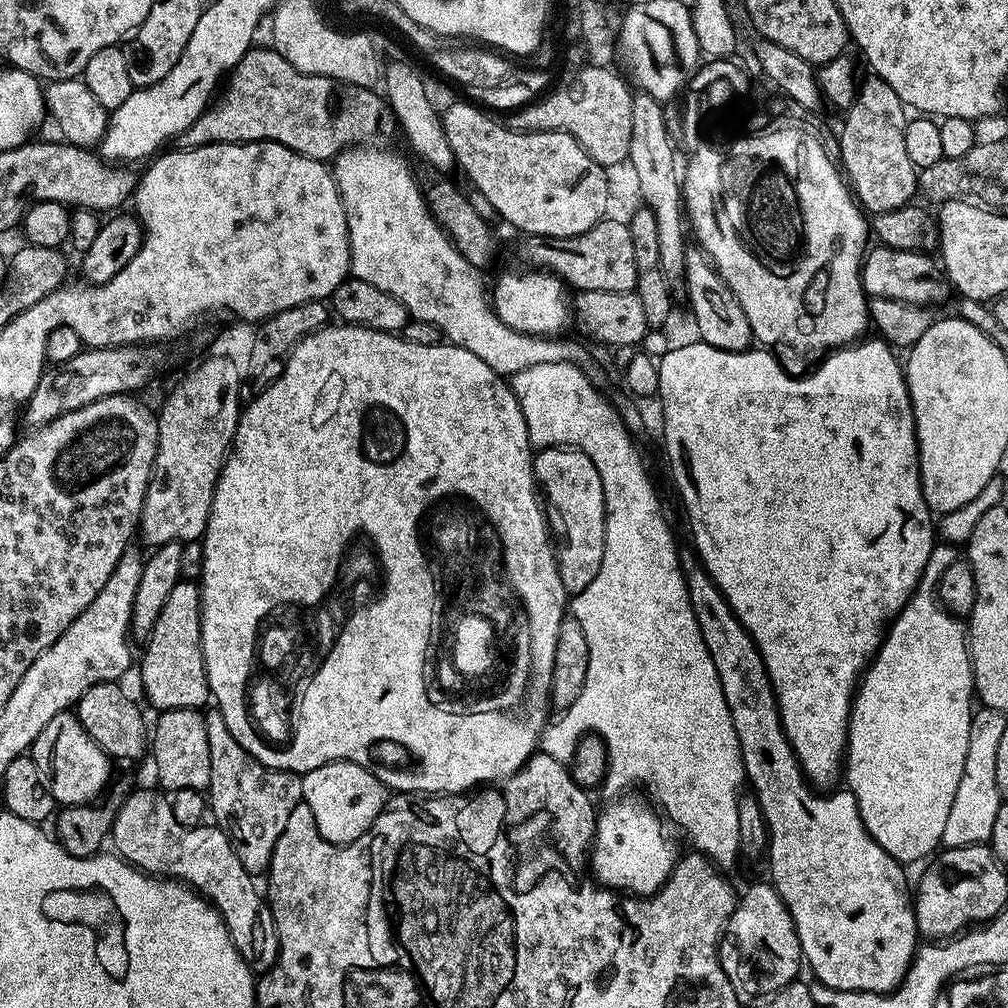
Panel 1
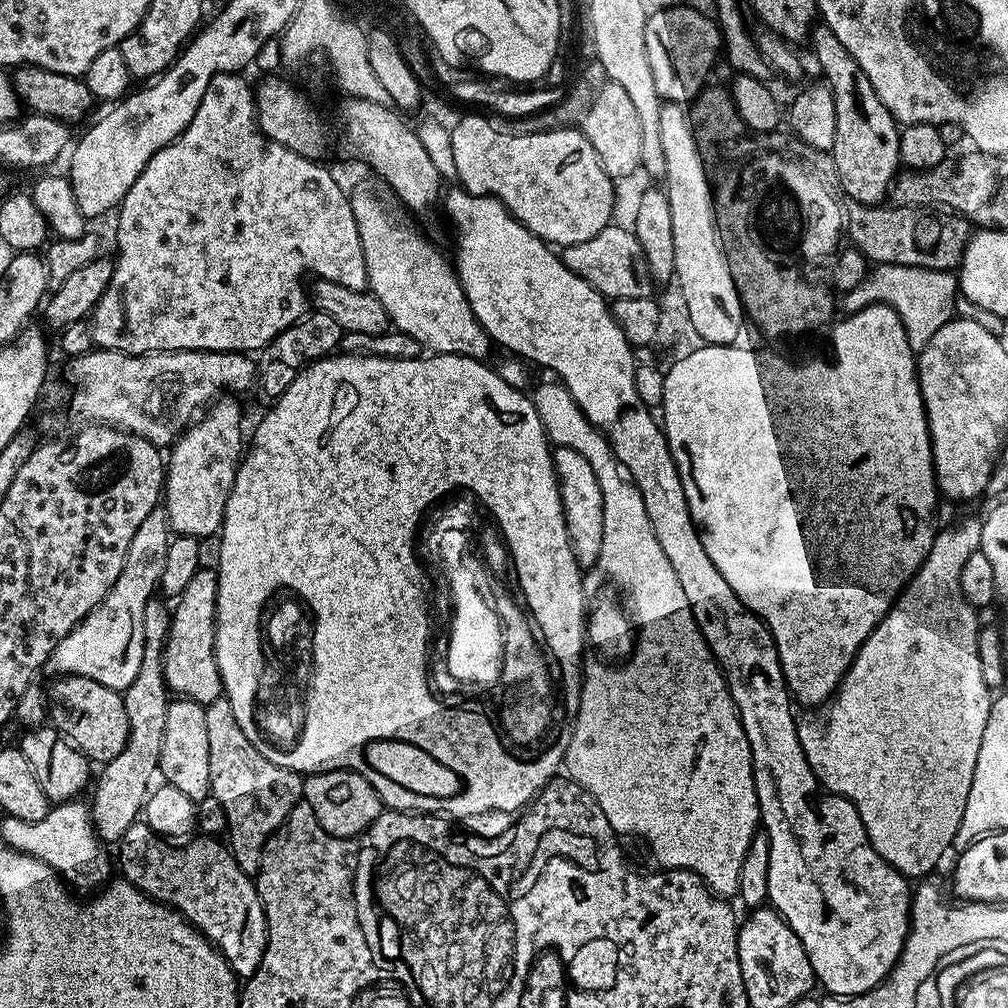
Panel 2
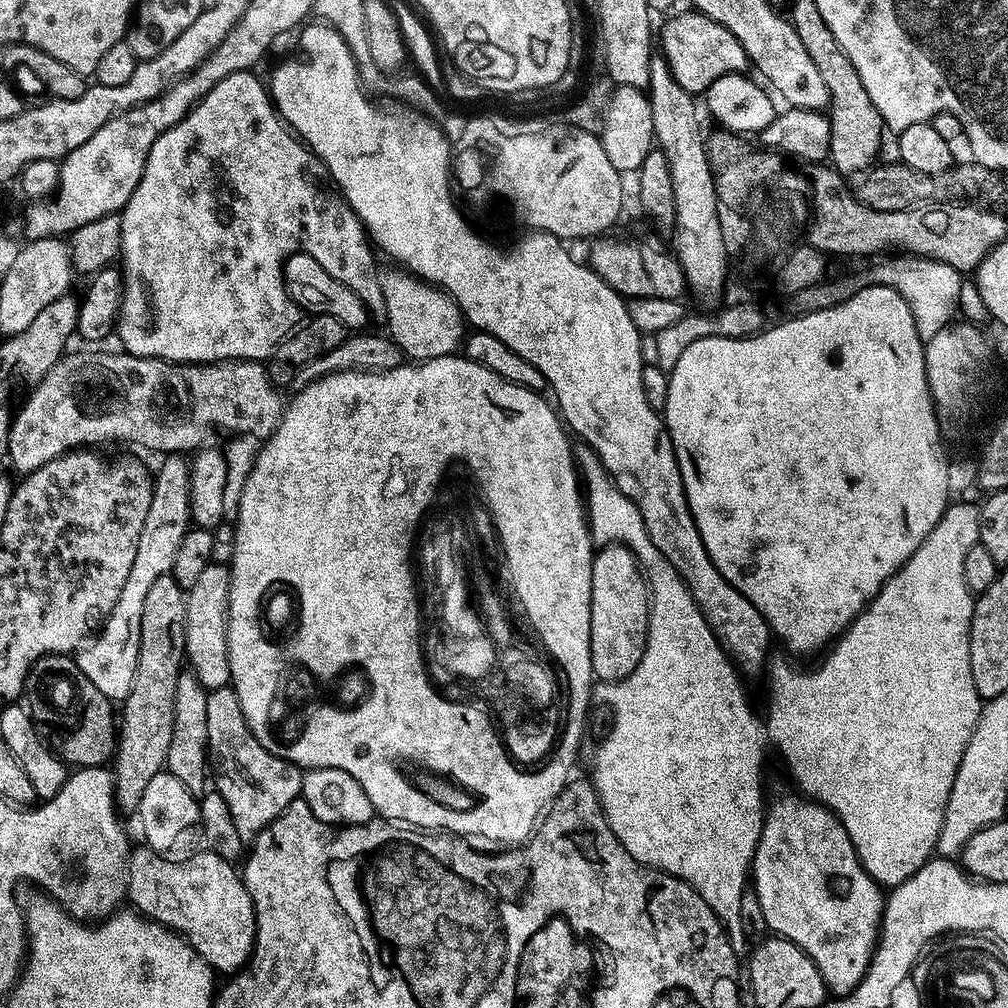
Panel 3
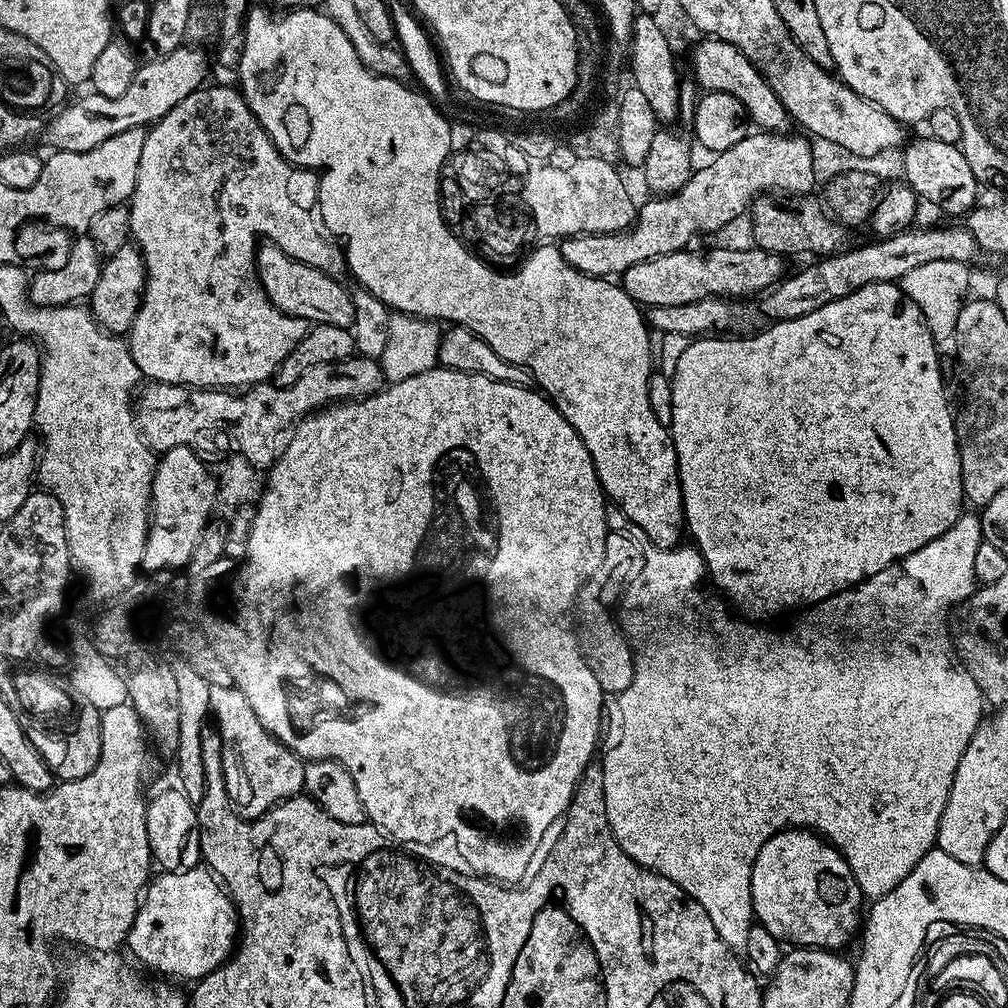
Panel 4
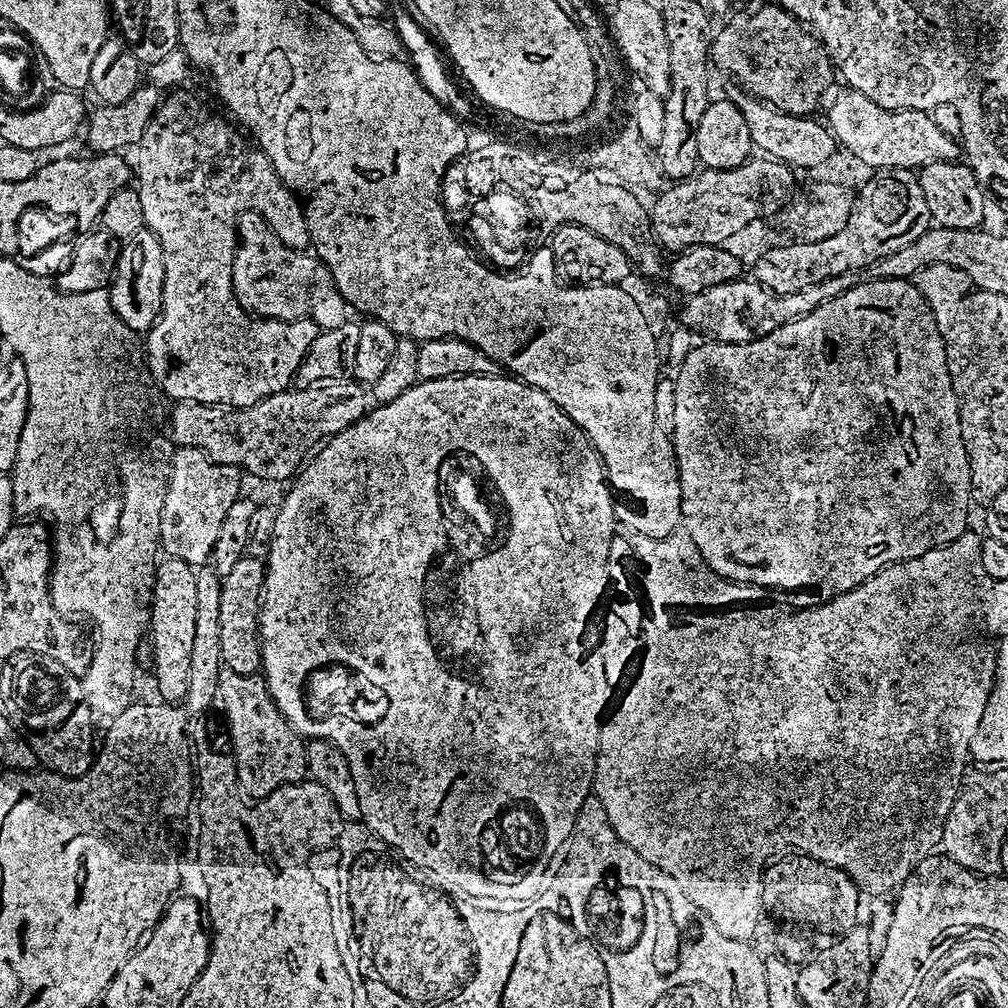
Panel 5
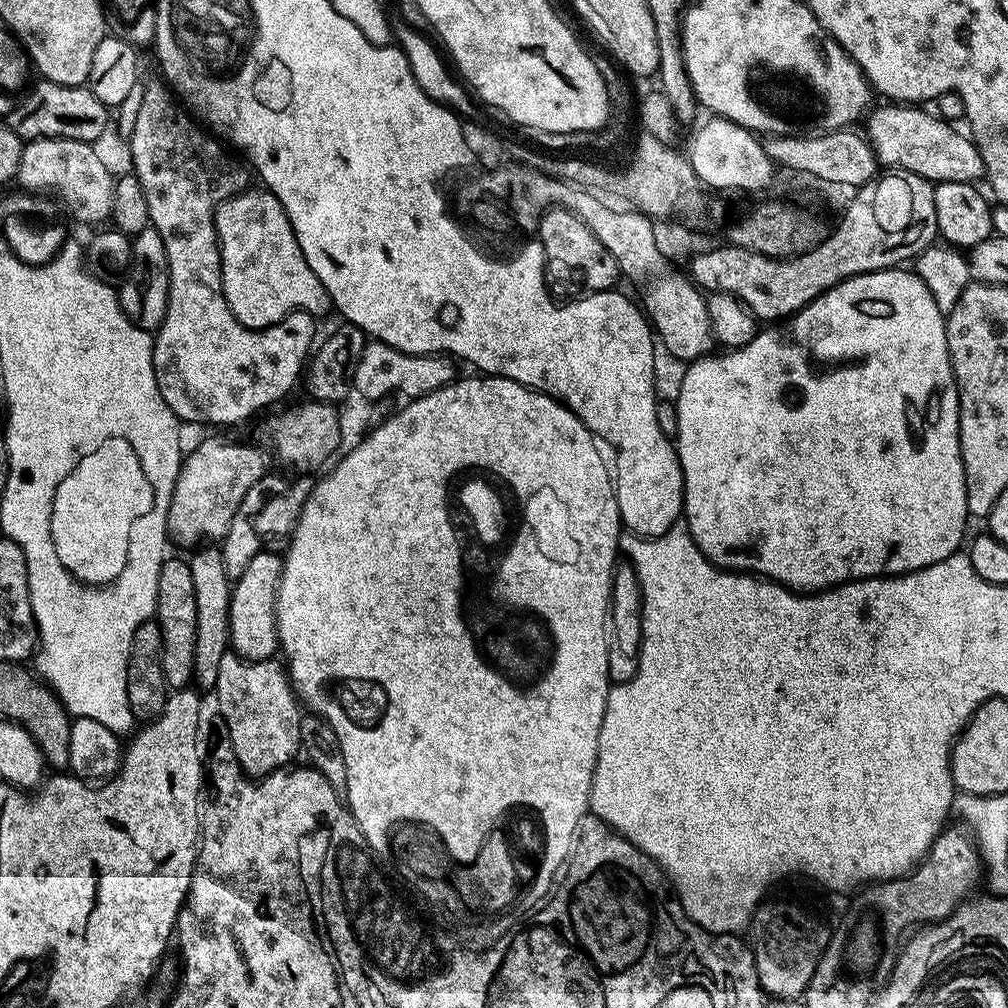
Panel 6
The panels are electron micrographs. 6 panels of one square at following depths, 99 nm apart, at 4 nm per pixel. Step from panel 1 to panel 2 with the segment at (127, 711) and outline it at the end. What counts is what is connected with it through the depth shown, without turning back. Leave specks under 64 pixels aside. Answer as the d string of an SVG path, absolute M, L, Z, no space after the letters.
M60 676L57 681L46 692L46 700L51 708L50 716L57 720L55 723L59 731L89 761L110 764L122 752L122 748L126 746L126 738L129 737L123 695L110 686L102 686L102 682L94 682L94 678L85 676Z

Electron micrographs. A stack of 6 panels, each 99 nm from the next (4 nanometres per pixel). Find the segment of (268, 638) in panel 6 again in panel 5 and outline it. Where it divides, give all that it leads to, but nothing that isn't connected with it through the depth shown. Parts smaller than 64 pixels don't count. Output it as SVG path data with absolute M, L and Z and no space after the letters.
M247 554L238 558L230 574L220 577L222 606L218 609L218 634L222 638L222 665L234 674L255 676L261 671L260 663L260 596L264 593L263 559Z

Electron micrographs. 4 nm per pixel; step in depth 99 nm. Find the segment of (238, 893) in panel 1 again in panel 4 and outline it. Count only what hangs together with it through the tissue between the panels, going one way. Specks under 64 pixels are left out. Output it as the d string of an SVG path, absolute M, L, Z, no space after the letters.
M207 867L161 871L159 875L153 875L143 889L126 948L132 951L131 959L141 969L149 968L160 975L157 977L173 981L201 980L220 967L237 947L236 906L224 885Z

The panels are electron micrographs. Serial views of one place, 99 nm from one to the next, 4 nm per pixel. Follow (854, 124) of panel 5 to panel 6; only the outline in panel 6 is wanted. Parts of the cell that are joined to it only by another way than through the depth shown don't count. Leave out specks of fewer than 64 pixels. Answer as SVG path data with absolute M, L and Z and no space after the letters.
M888 102L883 106L885 108L873 107L866 116L866 139L872 145L877 165L888 170L918 174L936 184L976 184L985 179L982 154L965 133L964 137L959 132L959 127L953 126L932 112L923 112L920 109L923 107L920 106L905 106L900 102Z

